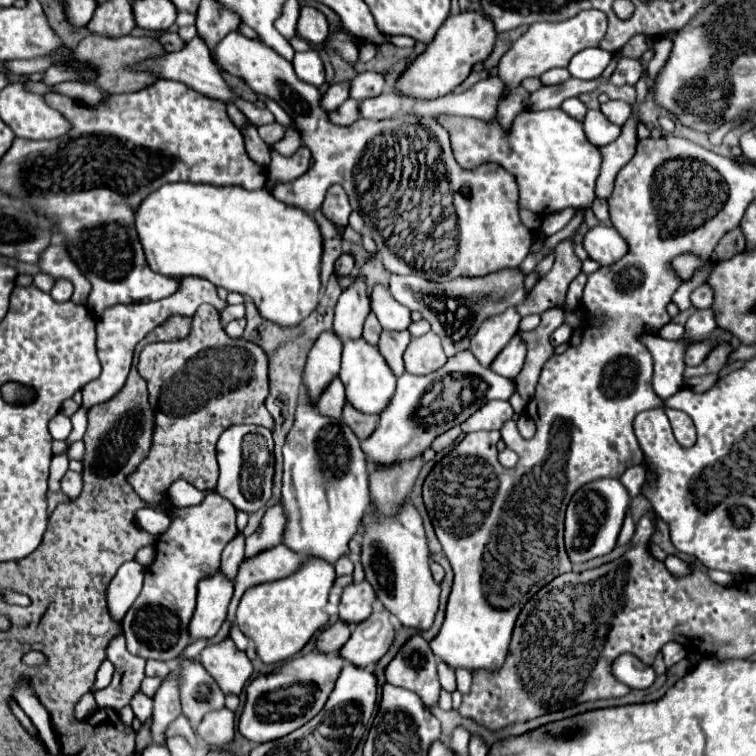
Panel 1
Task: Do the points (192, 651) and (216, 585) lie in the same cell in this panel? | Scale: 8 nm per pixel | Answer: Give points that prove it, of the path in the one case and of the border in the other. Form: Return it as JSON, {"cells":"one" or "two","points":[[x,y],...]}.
{"cells":"two","points":[[192,641],[209,640],[219,632],[227,618],[228,607],[234,592],[234,581]]}

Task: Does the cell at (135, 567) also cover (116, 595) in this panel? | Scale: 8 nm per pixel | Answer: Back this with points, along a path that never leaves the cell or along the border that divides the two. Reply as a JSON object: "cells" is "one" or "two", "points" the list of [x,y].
{"cells":"one","points":[[128,588]]}

